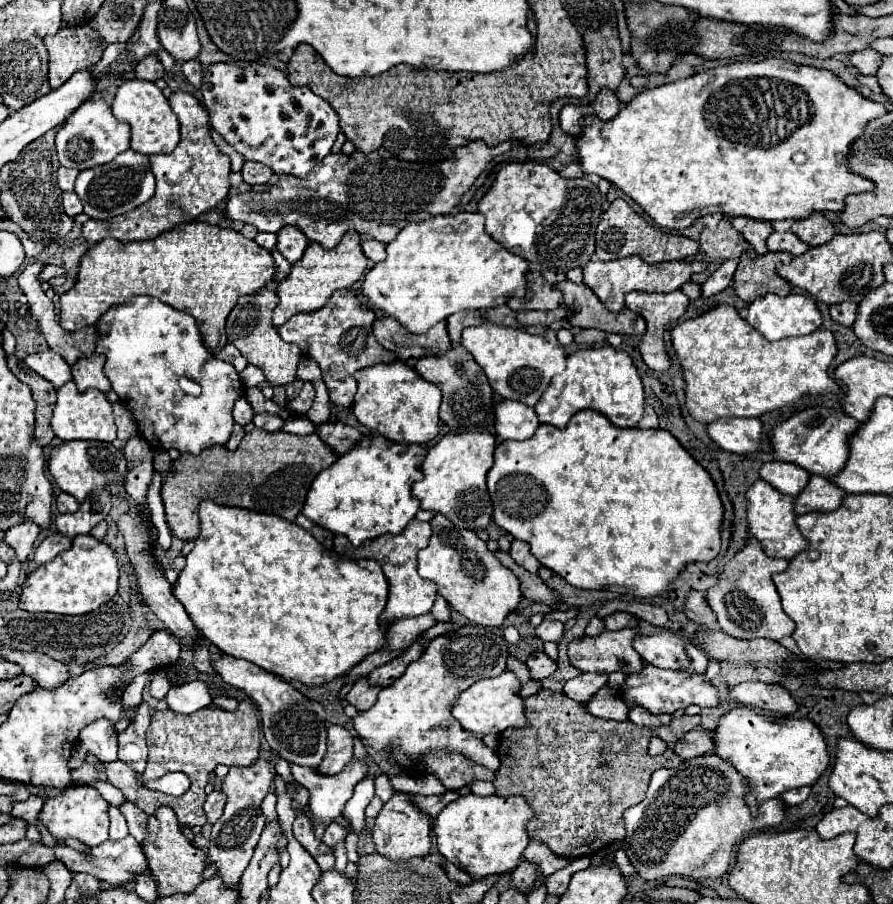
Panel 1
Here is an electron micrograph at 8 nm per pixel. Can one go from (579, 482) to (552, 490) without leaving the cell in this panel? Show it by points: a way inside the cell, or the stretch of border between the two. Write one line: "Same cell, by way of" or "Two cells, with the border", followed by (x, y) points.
Same cell, by way of (571, 494)

